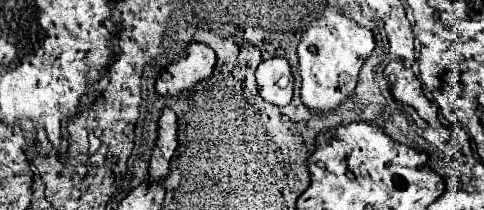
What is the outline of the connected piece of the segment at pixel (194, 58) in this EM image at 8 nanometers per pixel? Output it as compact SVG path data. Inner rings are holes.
M189 43L187 55L179 57L171 65L167 65L169 79L157 79L155 89L161 95L179 95L187 87L193 87L197 81L203 81L211 77L213 67L215 67L215 53L211 47L203 43Z

